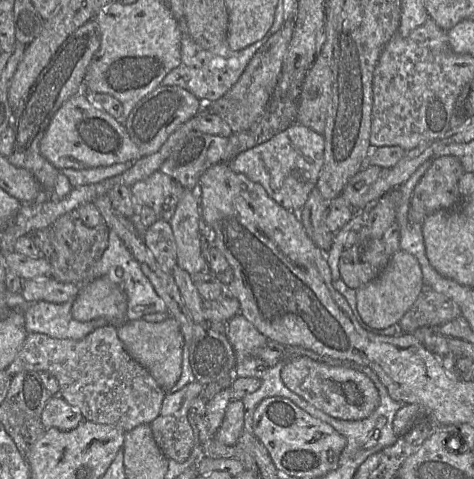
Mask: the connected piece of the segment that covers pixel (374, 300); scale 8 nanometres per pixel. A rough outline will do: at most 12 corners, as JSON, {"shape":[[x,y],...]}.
{"shape":[[395,252],[356,289],[371,328],[399,323],[423,289],[417,258]]}

